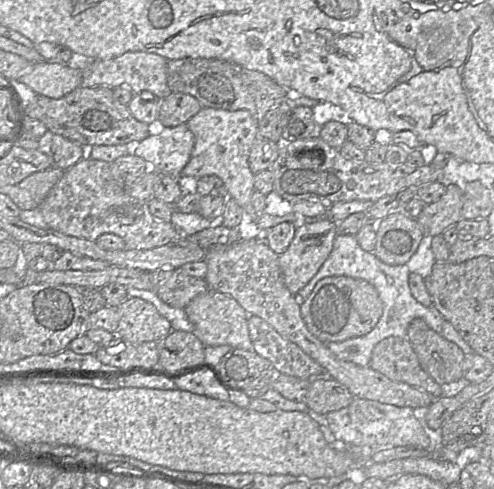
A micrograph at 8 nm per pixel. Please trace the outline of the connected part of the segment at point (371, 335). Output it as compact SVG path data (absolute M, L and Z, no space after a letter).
M338 234L334 240L329 257L323 263L316 275L306 286L300 289L295 296L298 298L298 303L301 305L311 294L316 284L323 278L330 276L347 276L365 280L376 288L383 303L383 313L378 323L369 333L355 337L354 340L341 345L342 352L351 355L348 357L348 361L359 366L369 366L372 350L381 340L391 336L406 338L408 325L415 318L424 320L432 330L456 344L465 355L472 355L474 351L471 347L461 337L453 325L444 319L437 309L434 307L423 306L412 296L408 285L409 275L410 271L406 264L385 264L373 253L363 250L355 235Z

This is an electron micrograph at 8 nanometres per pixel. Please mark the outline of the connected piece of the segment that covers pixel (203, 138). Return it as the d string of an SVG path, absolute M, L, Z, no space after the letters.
M202 108L186 122L195 136L195 144L189 162L182 170L182 176L197 180L207 175L222 179L227 197L234 199L242 209L257 220L251 196L254 192L255 174L249 168L248 158L251 147L258 137L259 121L247 110L222 110Z

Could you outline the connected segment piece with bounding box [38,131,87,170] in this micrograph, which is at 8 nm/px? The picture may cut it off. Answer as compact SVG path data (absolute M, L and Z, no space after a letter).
M51 131L39 138L38 150L50 156L54 166L62 170L75 165L87 155L87 148Z

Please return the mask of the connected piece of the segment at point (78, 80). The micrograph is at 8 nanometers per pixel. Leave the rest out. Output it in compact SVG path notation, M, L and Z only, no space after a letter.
M42 61L33 64L19 78L39 95L58 99L78 88L82 83L81 71L66 64Z

